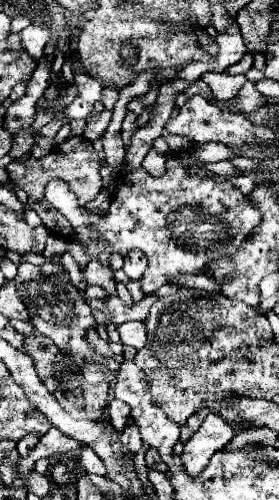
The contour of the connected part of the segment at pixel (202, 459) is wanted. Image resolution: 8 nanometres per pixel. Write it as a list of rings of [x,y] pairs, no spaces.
[[[208,414],[202,426],[184,444],[184,452],[180,458],[184,462],[186,472],[190,476],[198,476],[206,468],[212,454],[226,448],[234,436],[236,432],[228,422],[224,422],[216,414]]]

